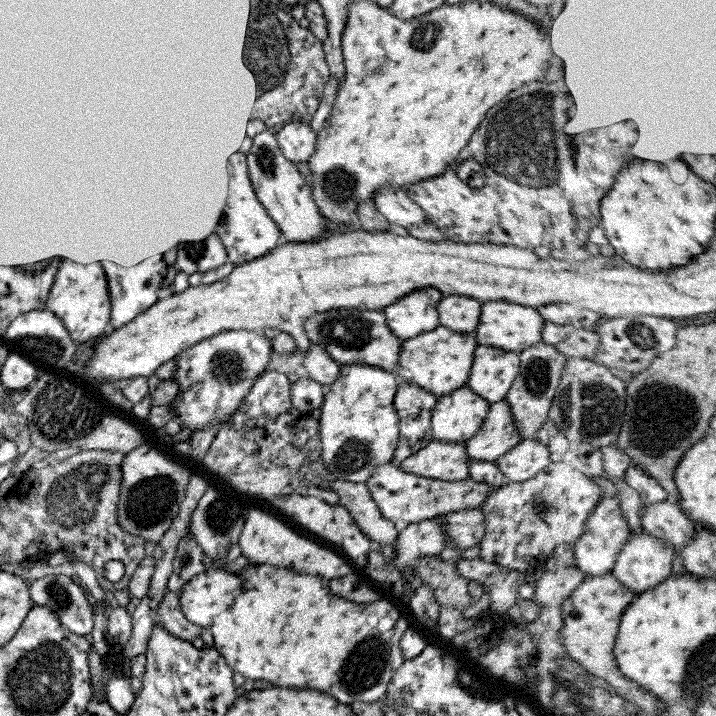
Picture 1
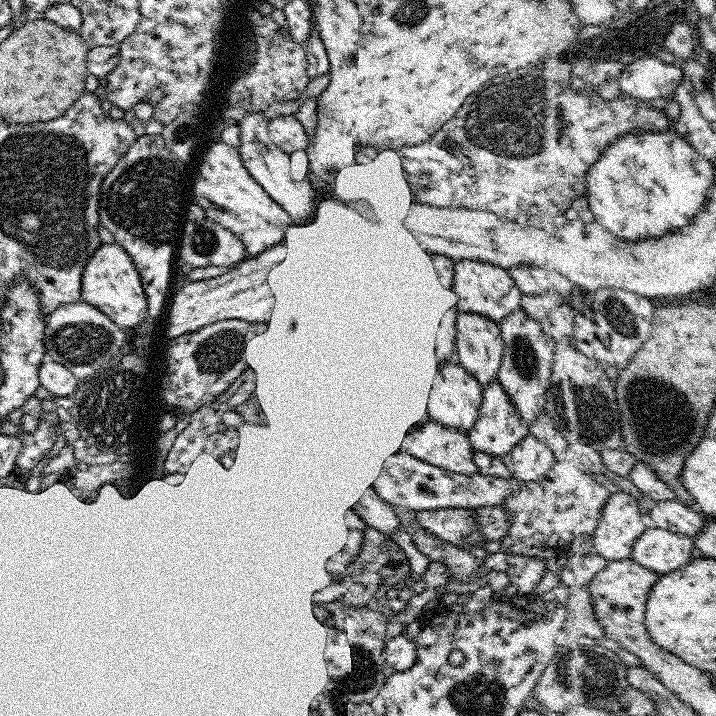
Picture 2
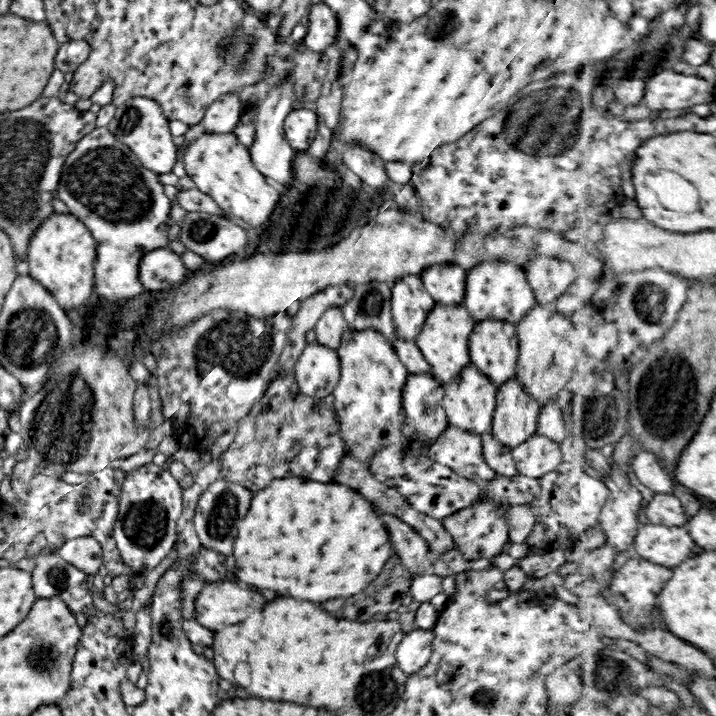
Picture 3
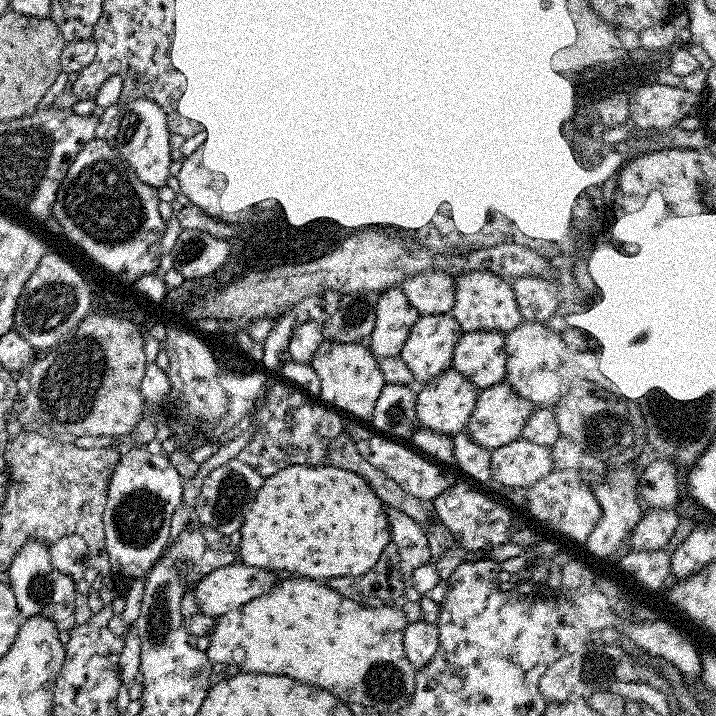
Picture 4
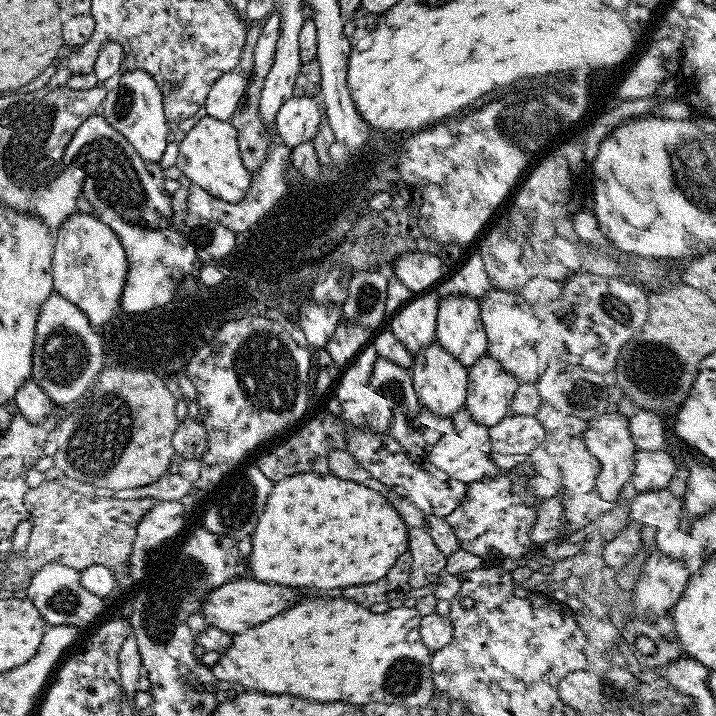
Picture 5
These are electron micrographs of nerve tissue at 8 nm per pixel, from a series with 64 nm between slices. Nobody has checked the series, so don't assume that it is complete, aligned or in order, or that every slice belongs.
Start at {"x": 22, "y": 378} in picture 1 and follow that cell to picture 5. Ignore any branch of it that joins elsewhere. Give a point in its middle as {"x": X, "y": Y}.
{"x": 32, "y": 403}

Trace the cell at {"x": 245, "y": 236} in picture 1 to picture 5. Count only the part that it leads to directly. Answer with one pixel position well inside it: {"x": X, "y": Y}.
{"x": 209, "y": 157}

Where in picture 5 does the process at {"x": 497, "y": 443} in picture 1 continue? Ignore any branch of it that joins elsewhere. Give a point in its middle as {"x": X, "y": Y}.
{"x": 490, "y": 388}

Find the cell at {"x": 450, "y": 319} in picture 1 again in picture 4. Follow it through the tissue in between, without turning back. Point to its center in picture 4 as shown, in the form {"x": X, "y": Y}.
{"x": 432, "y": 294}

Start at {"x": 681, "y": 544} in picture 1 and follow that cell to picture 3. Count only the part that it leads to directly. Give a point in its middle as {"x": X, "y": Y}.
{"x": 665, "y": 510}

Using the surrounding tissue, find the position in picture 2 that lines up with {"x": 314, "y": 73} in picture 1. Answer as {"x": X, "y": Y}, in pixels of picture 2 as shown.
{"x": 293, "y": 65}

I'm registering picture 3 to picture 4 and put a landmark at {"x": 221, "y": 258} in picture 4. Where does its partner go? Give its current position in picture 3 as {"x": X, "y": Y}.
{"x": 237, "y": 244}

